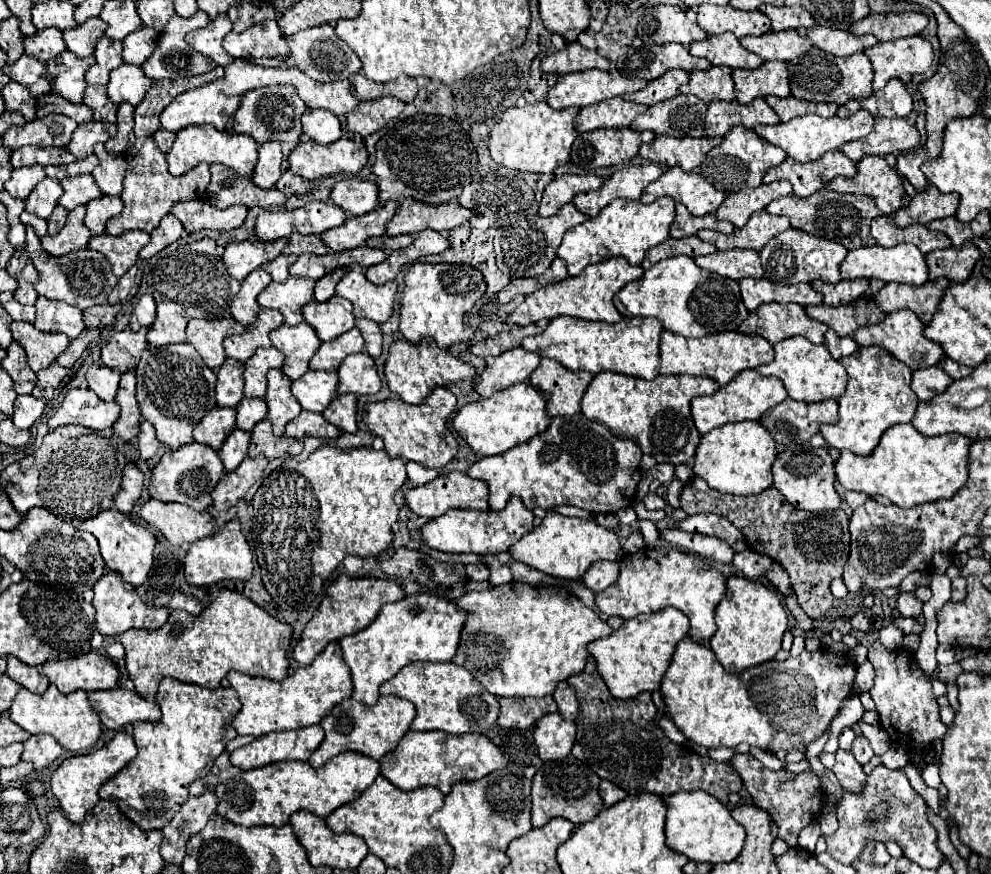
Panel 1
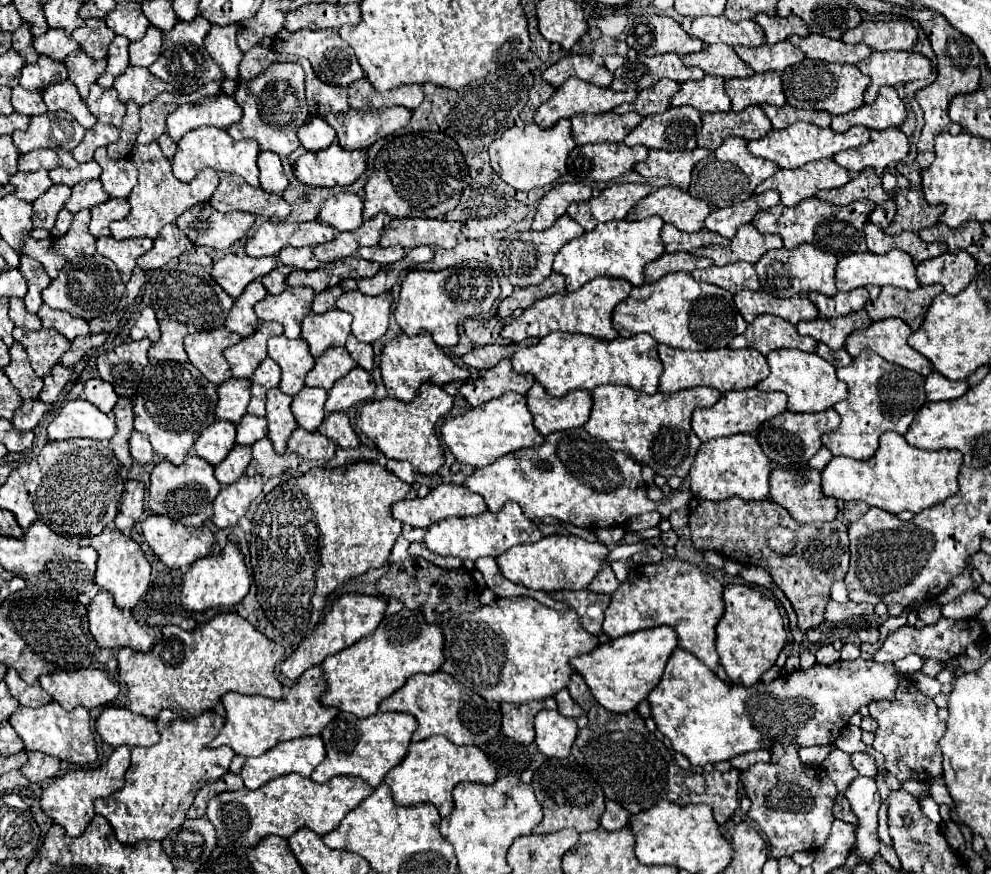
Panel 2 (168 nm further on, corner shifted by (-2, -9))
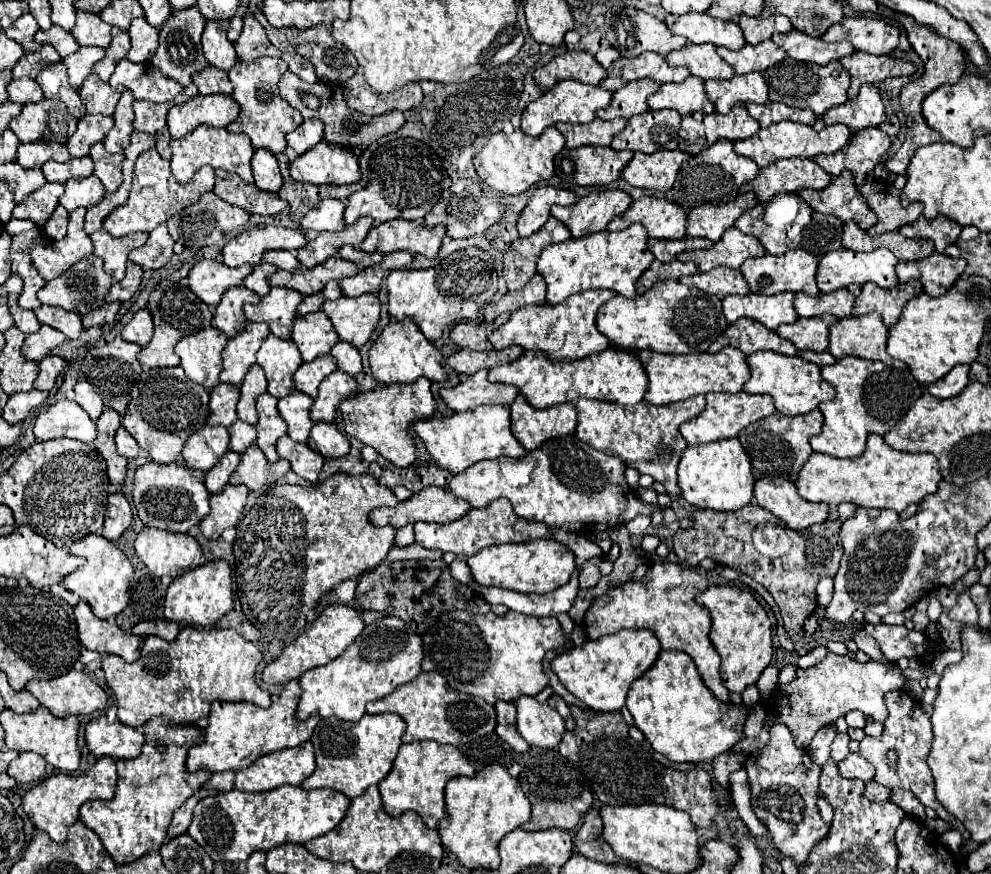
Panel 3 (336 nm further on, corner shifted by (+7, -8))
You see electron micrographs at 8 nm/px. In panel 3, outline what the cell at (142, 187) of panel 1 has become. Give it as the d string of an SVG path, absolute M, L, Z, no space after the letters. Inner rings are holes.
M156 149L144 151L136 161L136 175L132 181L130 197L124 205L114 209L108 219L104 219L104 229L112 233L114 237L128 235L134 231L154 231L160 223L166 223L174 213L180 213L190 203L196 203L202 193L212 191L214 187L214 169L210 165L204 165L200 171L196 171L194 179L188 183L178 183L170 171L170 163L158 155Z

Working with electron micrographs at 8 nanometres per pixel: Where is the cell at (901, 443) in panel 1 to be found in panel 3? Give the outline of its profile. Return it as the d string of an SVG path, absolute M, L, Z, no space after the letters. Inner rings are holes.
M870 435L866 443L866 451L860 457L854 459L838 459L822 453L812 453L806 465L800 469L796 479L798 495L810 503L826 503L826 505L840 505L840 503L854 503L856 507L866 509L894 509L904 511L910 503L920 503L926 495L934 493L940 483L940 471L938 471L938 459L930 453L902 453L884 443L880 435Z

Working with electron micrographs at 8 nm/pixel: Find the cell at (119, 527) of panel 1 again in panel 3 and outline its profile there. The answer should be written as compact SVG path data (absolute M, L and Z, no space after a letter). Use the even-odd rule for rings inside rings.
M86 535L80 541L76 541L70 547L72 555L84 557L86 565L62 579L62 587L66 587L70 593L76 593L82 601L86 601L92 609L92 613L100 619L110 619L118 615L130 601L130 585L134 577L134 569L128 561L128 557L108 539L100 535Z

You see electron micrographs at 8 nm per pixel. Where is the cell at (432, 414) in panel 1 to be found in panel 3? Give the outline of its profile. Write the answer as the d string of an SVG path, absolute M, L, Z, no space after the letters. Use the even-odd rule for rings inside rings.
M420 377L416 383L404 385L378 385L372 391L356 393L354 397L342 401L340 411L344 419L344 431L350 437L356 437L364 445L374 447L386 461L394 463L396 467L408 467L416 459L416 445L410 437L410 425L414 421L432 417L436 409L430 381Z

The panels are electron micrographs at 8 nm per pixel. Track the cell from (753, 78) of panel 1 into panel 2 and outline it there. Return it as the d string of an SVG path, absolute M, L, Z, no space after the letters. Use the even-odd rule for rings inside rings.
M763 72L751 78L731 78L725 80L725 90L733 102L735 112L751 104L785 106L779 72Z

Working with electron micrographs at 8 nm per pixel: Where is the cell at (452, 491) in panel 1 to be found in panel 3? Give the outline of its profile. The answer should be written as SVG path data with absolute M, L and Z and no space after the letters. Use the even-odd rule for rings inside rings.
M426 487L414 493L408 501L398 503L396 507L380 507L370 513L370 523L374 527L392 525L396 529L416 523L416 521L432 521L432 523L450 523L458 517L466 515L472 509L470 503L458 499L450 491L442 487Z

